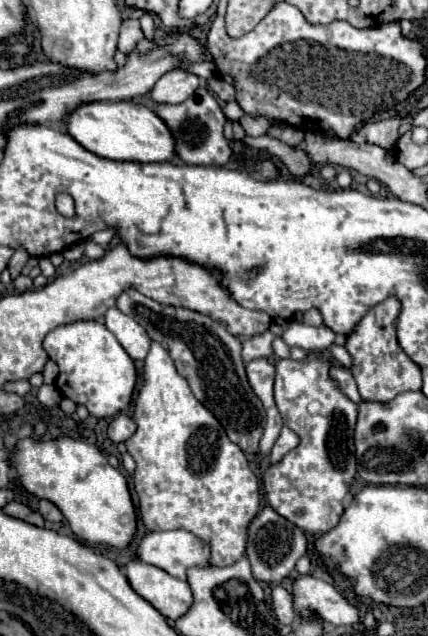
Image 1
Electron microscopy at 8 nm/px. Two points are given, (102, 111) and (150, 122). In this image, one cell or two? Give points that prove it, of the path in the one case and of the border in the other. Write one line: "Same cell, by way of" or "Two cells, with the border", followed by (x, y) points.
Same cell, by way of (147, 124)

